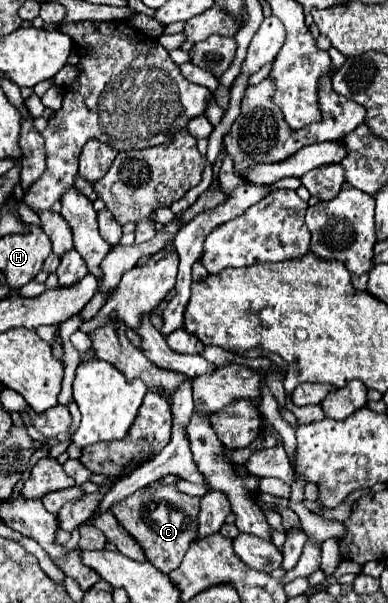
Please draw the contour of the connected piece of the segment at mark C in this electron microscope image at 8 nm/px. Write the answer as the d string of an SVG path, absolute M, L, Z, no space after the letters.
M155 482L137 490L125 500L115 502L111 506L111 514L141 546L145 546L143 550L147 552L147 556L151 556L151 564L161 572L169 574L173 568L177 568L189 544L197 538L199 504L201 504L201 498L187 496L179 492L173 484L163 486Z

